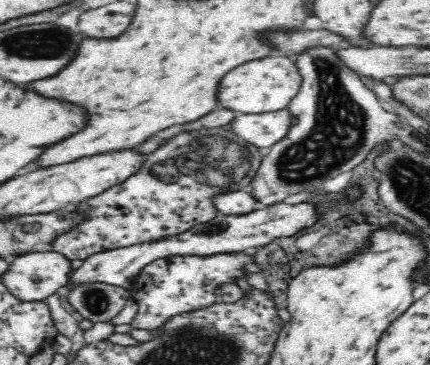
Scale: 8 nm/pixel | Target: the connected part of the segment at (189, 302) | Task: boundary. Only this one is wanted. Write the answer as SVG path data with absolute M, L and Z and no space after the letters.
M223 252L223 254L171 254L149 262L137 276L137 288L133 288L133 300L139 304L139 314L131 322L131 328L155 330L163 328L173 316L185 316L217 304L215 288L225 282L249 280L251 272L263 272L257 268L255 256L247 252Z

